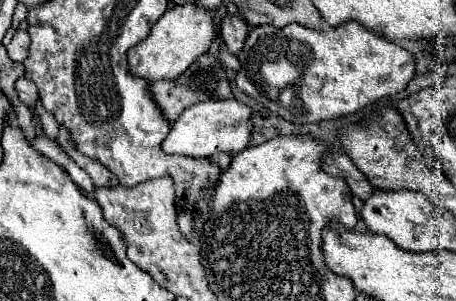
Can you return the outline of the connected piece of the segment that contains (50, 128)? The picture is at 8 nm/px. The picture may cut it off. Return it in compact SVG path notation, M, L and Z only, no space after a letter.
M40 99L37 100L35 110L40 117L40 121L41 124L43 125L46 135L50 139L56 141L59 133L59 125L57 124L53 115L51 115L44 109Z

